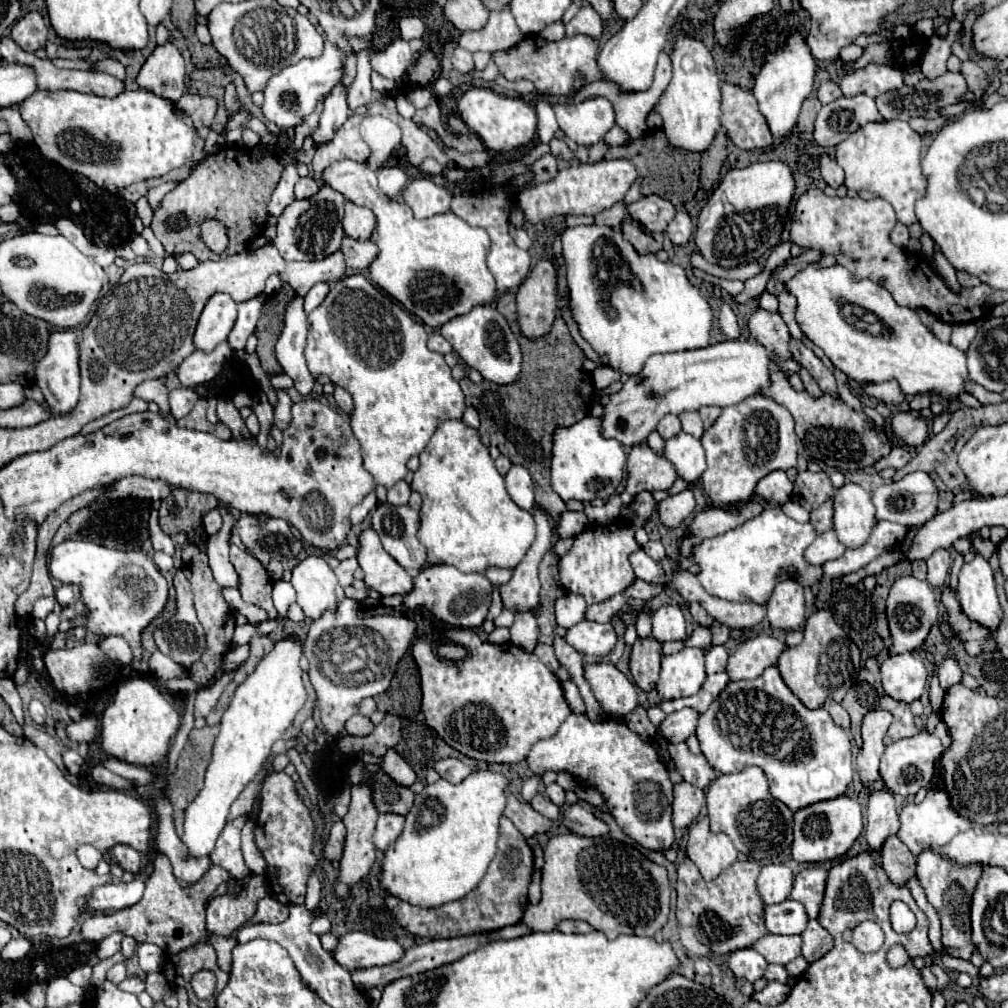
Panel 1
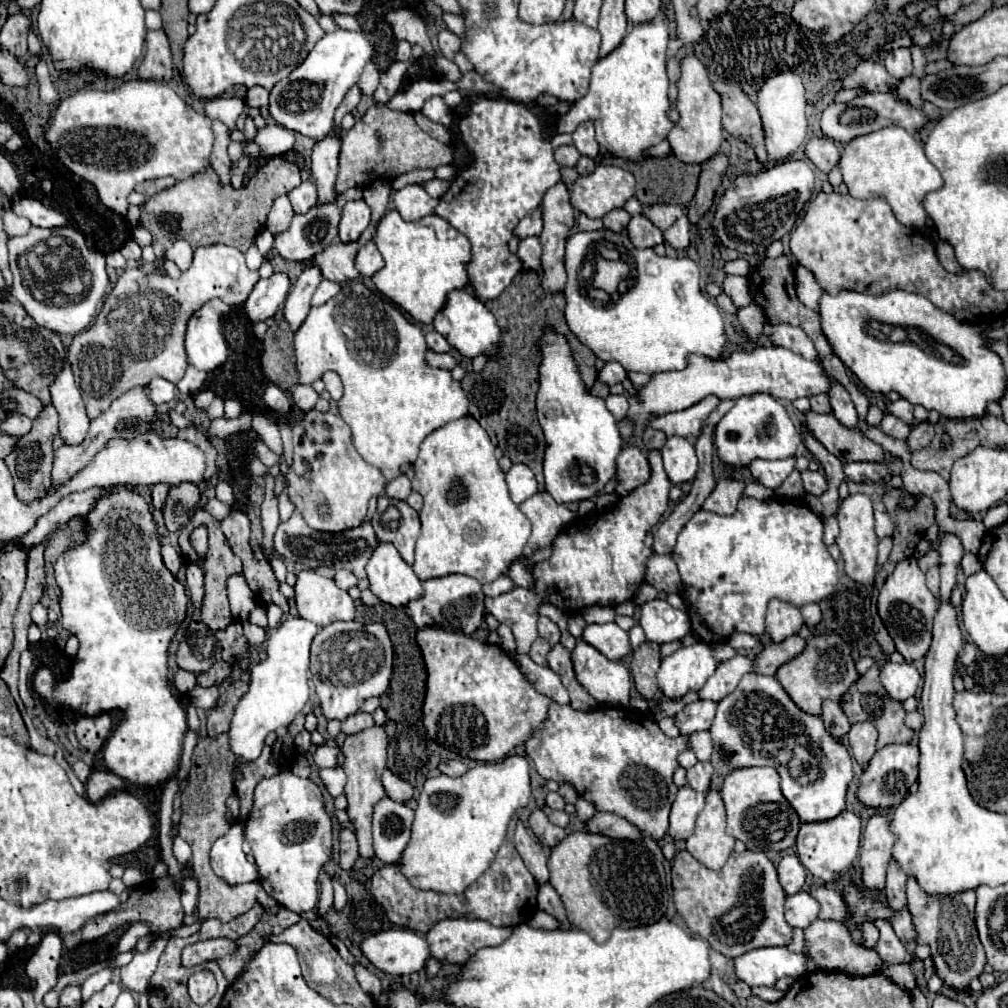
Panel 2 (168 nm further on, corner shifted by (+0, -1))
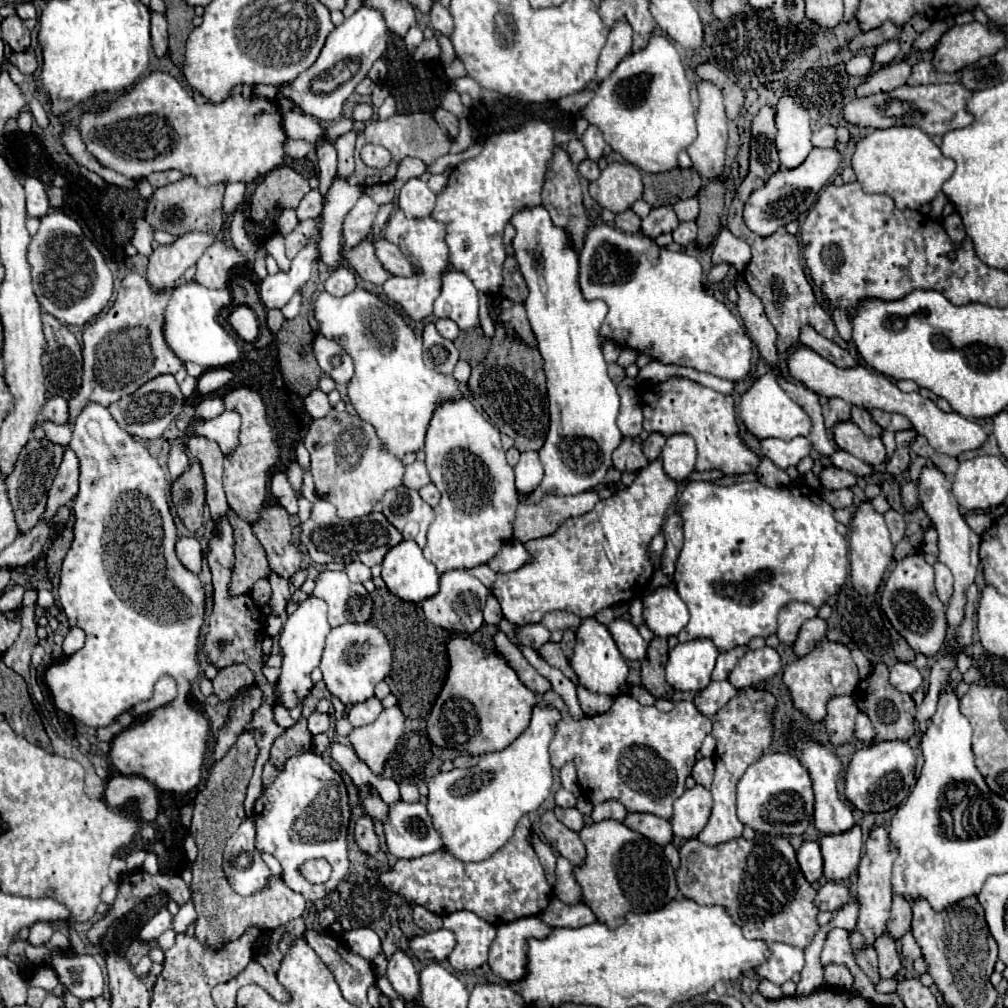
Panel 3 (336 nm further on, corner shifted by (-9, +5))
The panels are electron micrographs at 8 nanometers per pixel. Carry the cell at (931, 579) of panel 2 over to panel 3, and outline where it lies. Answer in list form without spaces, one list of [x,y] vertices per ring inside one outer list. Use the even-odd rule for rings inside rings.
[[[942,562],[934,564],[934,572],[936,572],[936,590],[938,590],[938,598],[942,600],[944,606],[948,606],[950,596],[954,592],[954,580],[952,580],[952,572],[948,566],[944,566]]]

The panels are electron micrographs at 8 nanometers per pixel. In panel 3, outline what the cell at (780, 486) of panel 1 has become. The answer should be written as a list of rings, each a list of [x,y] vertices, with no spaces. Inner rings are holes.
[[[798,436],[794,440],[780,440],[780,438],[764,438],[762,442],[762,454],[768,456],[778,468],[796,466],[802,458],[810,454],[810,442],[804,436]]]

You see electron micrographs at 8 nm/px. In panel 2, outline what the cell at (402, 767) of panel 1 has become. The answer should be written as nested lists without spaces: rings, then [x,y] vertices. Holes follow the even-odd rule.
[[[385,768],[385,772],[383,772],[383,788],[385,788],[387,796],[395,802],[405,802],[405,800],[413,798],[413,786],[409,782],[405,782],[401,776],[393,774],[389,768]]]

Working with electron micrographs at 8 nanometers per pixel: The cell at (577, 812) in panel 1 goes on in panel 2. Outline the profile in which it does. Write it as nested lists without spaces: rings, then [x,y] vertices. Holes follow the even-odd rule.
[[[595,812],[595,816],[585,822],[585,830],[593,834],[603,834],[609,838],[627,838],[627,840],[641,838],[641,832],[633,824],[609,812]]]

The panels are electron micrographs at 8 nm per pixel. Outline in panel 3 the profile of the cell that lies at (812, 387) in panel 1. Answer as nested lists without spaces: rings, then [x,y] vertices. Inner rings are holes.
[[[830,398],[830,402],[822,408],[822,416],[824,416],[828,438],[832,438],[832,428],[838,422],[850,420],[850,404],[846,404],[842,398]]]

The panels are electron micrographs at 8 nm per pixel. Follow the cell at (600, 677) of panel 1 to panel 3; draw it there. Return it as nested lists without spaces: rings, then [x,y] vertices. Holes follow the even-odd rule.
[[[594,616],[584,618],[576,630],[576,648],[574,648],[574,658],[572,658],[570,666],[578,678],[578,684],[596,694],[618,696],[620,686],[626,682],[626,676],[628,676],[626,660],[622,658],[614,638],[610,636],[608,628],[604,624],[600,624]]]

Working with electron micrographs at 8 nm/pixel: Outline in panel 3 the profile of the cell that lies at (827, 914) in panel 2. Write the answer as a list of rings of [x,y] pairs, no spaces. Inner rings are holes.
[[[882,934],[882,940],[878,940],[878,944],[874,944],[874,948],[876,948],[878,960],[880,960],[880,976],[894,978],[902,966],[894,940],[886,940],[886,934]]]

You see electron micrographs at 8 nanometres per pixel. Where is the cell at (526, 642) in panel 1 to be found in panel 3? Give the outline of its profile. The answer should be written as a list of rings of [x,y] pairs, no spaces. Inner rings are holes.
[[[654,460],[646,468],[642,468],[634,482],[622,490],[616,490],[610,498],[600,500],[590,512],[564,520],[554,534],[528,540],[524,546],[532,556],[532,562],[526,562],[514,572],[496,574],[492,594],[498,598],[504,618],[514,624],[532,624],[540,622],[546,612],[552,610],[566,610],[574,612],[580,618],[588,618],[598,614],[602,608],[628,604],[644,594],[648,580],[654,572],[654,566],[648,558],[648,544],[660,532],[668,506],[676,496],[676,482],[670,480],[664,470],[662,462]]]

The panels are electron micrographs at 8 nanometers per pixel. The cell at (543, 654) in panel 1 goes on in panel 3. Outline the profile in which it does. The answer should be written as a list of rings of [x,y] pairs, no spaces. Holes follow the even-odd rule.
[[[502,618],[498,628],[516,644],[516,646],[530,646],[530,648],[540,648],[544,642],[550,640],[548,628],[544,628],[540,622],[538,624],[512,624],[510,620]]]

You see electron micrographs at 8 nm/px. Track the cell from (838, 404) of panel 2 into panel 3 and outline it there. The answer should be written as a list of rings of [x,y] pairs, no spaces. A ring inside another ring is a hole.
[[[852,406],[852,422],[868,436],[876,436],[876,438],[882,436],[882,428],[872,420],[868,410],[862,406]]]

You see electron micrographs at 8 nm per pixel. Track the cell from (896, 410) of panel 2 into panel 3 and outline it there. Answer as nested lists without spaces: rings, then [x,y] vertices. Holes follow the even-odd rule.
[[[804,346],[790,352],[788,370],[790,370],[790,376],[794,380],[802,380],[802,384],[806,384],[810,390],[818,392],[820,396],[826,396],[826,398],[838,396],[848,404],[856,404],[856,406],[862,406],[862,408],[880,408],[884,412],[898,412],[898,414],[906,416],[910,420],[912,428],[920,436],[924,436],[934,450],[938,450],[942,454],[958,456],[966,450],[976,450],[988,438],[988,434],[984,432],[984,428],[978,422],[968,420],[968,418],[960,416],[958,412],[942,412],[936,406],[936,402],[932,402],[928,398],[922,398],[918,392],[906,394],[906,392],[898,390],[894,380],[890,380],[888,376],[884,376],[876,370],[868,370],[864,366],[838,368],[832,362],[828,362],[826,358],[822,358],[820,354],[816,354],[814,350],[804,348]]]

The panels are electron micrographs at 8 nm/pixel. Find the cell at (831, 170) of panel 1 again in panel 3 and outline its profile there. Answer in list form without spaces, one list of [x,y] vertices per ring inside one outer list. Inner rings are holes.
[[[822,126],[820,130],[814,132],[812,144],[814,144],[816,148],[834,148],[834,146],[838,144],[836,128],[832,128],[832,126]]]

